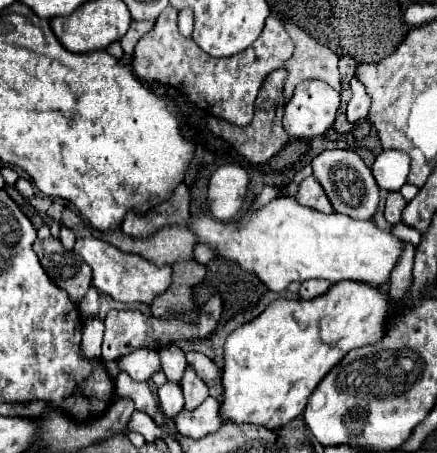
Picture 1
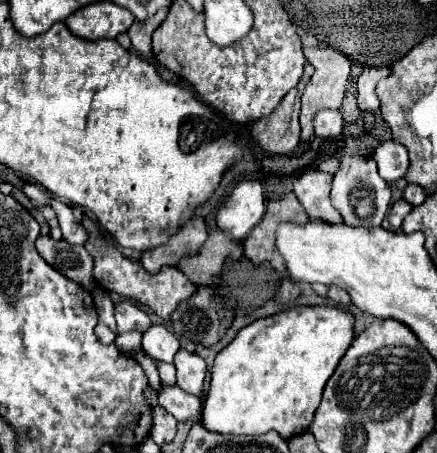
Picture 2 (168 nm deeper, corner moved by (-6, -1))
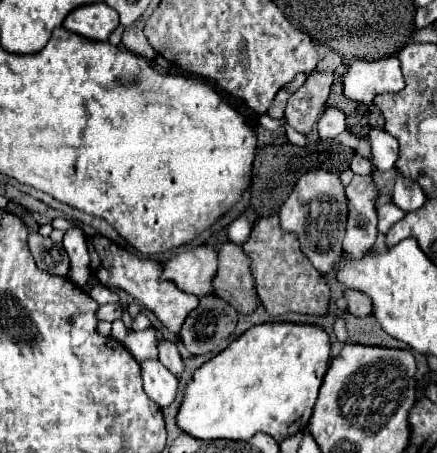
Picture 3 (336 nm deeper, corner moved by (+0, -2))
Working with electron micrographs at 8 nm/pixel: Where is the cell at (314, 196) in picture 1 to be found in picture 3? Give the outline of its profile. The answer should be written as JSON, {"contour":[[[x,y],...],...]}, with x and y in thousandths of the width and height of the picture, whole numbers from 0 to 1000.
{"contour":[[[705,380],[673,411],[664,437],[641,459],[641,499],[654,512],[673,512],[686,530],[691,561],[714,578],[732,605],[755,605],[783,565],[783,530],[792,517],[796,450],[787,411],[764,380]]]}

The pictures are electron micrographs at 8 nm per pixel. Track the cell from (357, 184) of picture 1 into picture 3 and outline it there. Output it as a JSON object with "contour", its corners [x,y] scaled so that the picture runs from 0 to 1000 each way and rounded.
{"contour":[[[810,389],[792,411],[796,433],[796,508],[787,521],[787,556],[801,570],[838,565],[865,521],[860,503],[860,433],[865,415],[856,411],[851,389]]]}

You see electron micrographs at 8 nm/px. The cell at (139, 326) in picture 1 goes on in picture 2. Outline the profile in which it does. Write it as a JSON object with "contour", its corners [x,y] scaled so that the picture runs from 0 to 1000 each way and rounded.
{"contour":[[[279,664],[265,673],[265,713],[270,713],[270,740],[293,731],[334,735],[348,722],[348,709],[334,700],[334,691],[311,673],[302,673],[297,664]]]}

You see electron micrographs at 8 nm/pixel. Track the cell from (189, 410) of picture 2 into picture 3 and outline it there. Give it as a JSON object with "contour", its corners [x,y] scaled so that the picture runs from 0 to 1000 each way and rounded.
{"contour":[[[325,795],[320,821],[334,870],[371,901],[389,896],[403,879],[403,857],[407,857],[403,830],[380,808],[371,808],[366,795]]]}

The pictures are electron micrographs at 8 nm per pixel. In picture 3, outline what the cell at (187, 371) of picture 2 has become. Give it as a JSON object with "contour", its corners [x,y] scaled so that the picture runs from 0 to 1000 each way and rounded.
{"contour":[[[371,751],[362,759],[362,795],[398,826],[398,830],[412,830],[416,817],[421,817],[421,804],[416,804],[416,790],[412,790],[412,777],[403,768],[398,755],[389,751]]]}

